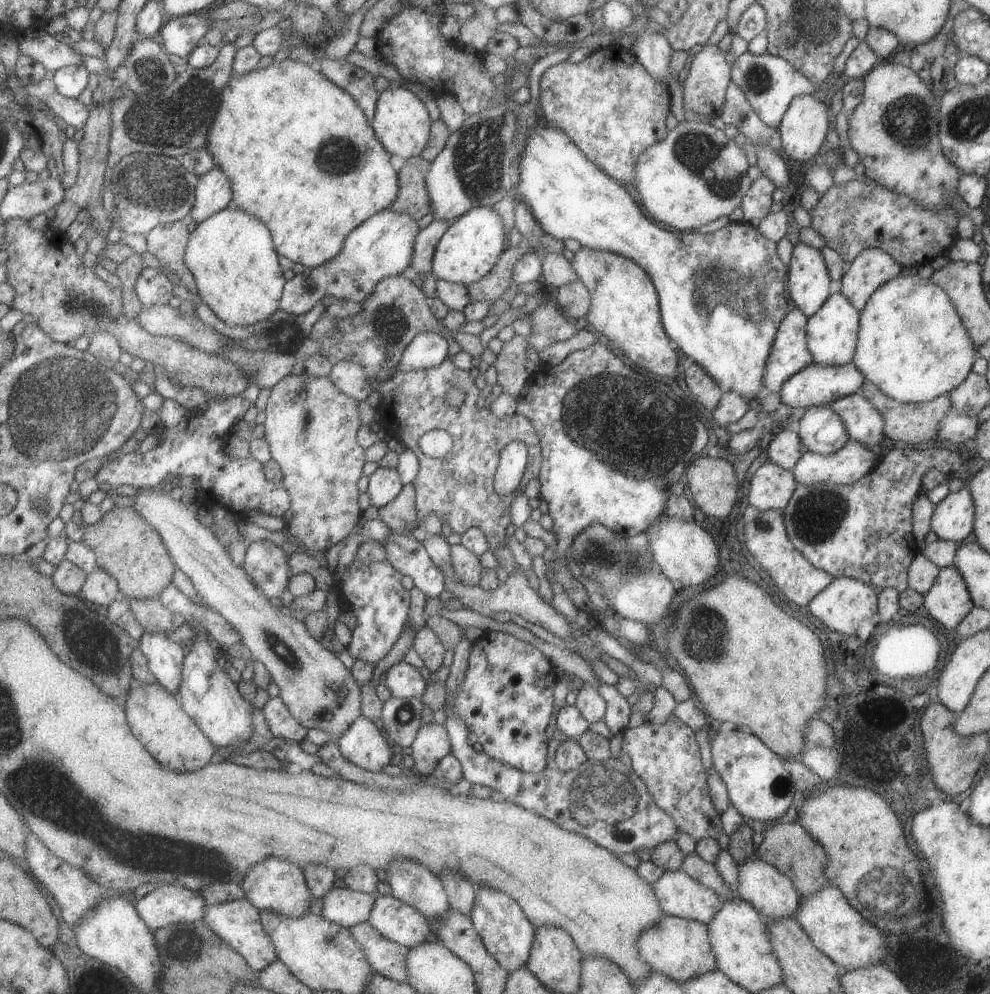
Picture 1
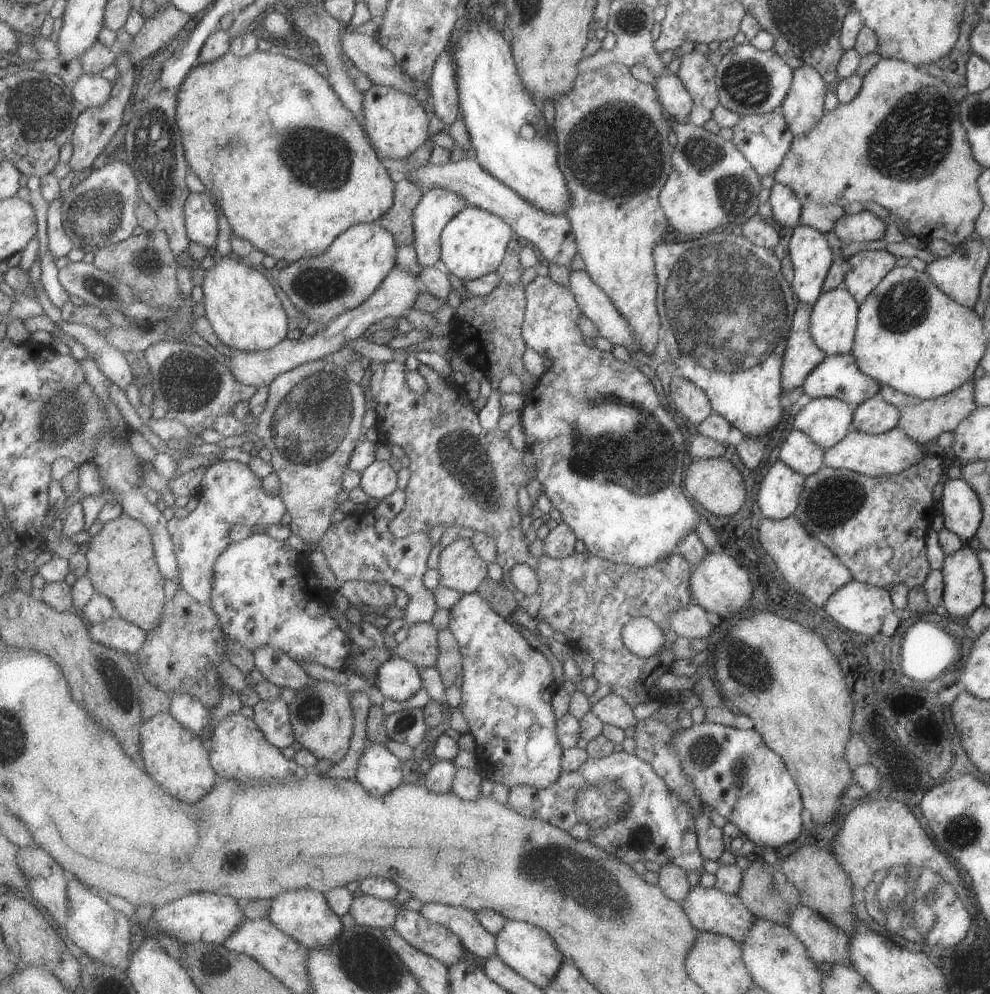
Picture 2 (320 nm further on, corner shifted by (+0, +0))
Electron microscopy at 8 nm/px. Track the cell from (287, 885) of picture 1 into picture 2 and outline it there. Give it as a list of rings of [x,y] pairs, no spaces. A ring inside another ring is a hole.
[[[295,889],[281,893],[270,910],[269,918],[287,934],[296,938],[310,949],[326,949],[334,945],[338,938],[346,932],[341,917],[331,908],[326,893],[313,889]]]

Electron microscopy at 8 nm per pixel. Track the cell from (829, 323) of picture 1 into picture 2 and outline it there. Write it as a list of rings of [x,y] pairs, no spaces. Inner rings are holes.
[[[839,286],[836,289],[822,292],[815,299],[810,314],[809,332],[813,342],[815,342],[825,355],[852,352],[858,308],[858,302],[852,297],[852,294],[845,286]]]

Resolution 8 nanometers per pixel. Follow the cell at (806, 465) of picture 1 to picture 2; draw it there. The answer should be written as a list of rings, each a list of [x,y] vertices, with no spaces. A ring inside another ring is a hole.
[[[849,426],[847,434],[832,447],[824,449],[824,466],[834,469],[847,469],[870,477],[899,474],[916,465],[927,456],[921,445],[909,438],[904,430],[895,426],[887,432],[870,435]]]

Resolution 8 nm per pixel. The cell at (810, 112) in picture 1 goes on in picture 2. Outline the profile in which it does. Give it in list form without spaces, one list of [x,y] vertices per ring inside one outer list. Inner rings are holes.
[[[811,66],[792,69],[791,84],[779,109],[793,136],[808,133],[825,112],[825,86],[824,80]]]

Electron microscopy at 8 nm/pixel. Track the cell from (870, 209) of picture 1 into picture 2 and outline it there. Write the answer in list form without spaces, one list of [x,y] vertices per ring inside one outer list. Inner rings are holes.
[[[865,210],[850,215],[845,213],[835,221],[832,230],[844,245],[882,239],[886,225],[877,216]]]

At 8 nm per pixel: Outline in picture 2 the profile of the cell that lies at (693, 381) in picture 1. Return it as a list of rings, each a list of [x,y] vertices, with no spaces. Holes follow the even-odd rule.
[[[671,376],[670,394],[679,414],[683,414],[691,424],[698,425],[712,413],[705,393],[683,377]]]

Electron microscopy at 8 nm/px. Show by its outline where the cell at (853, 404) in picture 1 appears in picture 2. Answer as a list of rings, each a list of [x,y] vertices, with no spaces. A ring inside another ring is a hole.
[[[879,393],[853,409],[851,426],[870,435],[891,430],[899,420],[899,411],[892,404],[885,402]]]

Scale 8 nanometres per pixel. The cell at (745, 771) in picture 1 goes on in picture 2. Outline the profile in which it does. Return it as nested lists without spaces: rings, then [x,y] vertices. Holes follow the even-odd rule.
[[[703,721],[675,731],[670,745],[675,758],[678,758],[684,777],[691,782],[692,789],[700,798],[705,810],[717,812],[727,823],[736,826],[758,851],[766,847],[775,850],[787,842],[793,842],[801,834],[802,800],[796,782],[779,755],[767,748],[755,729],[736,729]]]

